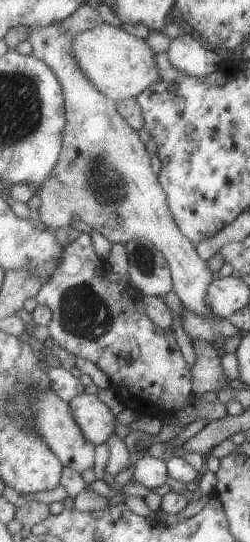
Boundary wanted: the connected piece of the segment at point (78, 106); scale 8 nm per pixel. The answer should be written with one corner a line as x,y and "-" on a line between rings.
63,22
51,26
36,26
31,29
29,39
32,53
42,58
56,72
63,85
65,105
67,107
67,127
65,129
63,151
59,163
48,176
47,183
40,190
41,205
37,218
42,220
54,231
60,227
70,230
72,217
81,218
93,230
100,232
111,243
125,243
134,238
149,238
152,243
166,256
173,271
174,291
183,301
183,305
192,311
205,315
216,316
207,303
207,291
212,285
216,274
206,267
206,261
198,253
196,245
190,241
180,229
171,210
167,191
163,188
159,176
152,171
152,156
144,141
128,120
122,117
117,108
118,102
102,93
92,83
80,67
74,53
73,43
78,34
68,29

